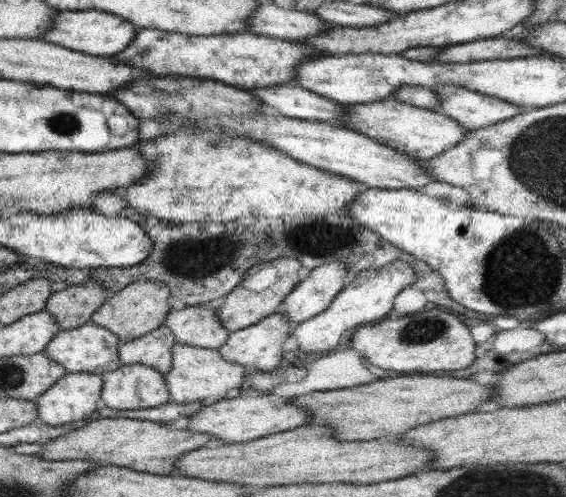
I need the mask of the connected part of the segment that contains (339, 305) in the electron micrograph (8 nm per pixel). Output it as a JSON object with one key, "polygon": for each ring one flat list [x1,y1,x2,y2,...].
{"polygon":[[393,261,377,271,360,271,345,287,332,299,331,305,309,321,293,325,291,337,297,339,298,350,311,356,318,351,331,351,343,337,345,331,379,322,391,315,394,299,403,288,410,286,416,279,415,271,405,261]]}

